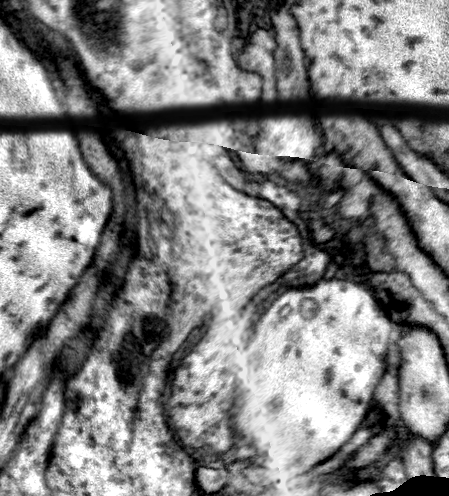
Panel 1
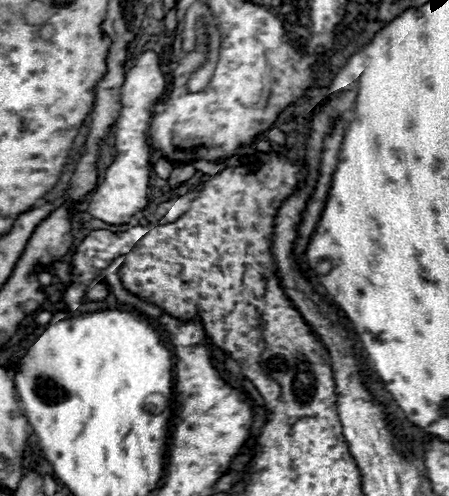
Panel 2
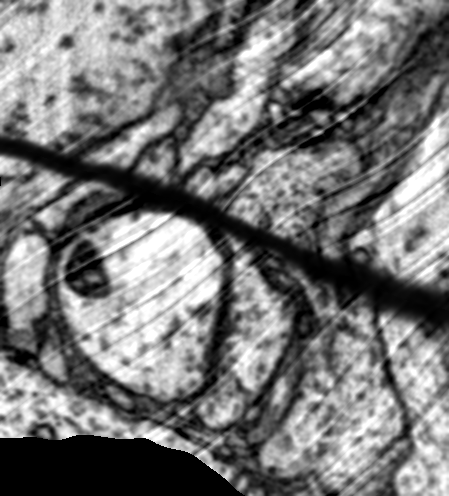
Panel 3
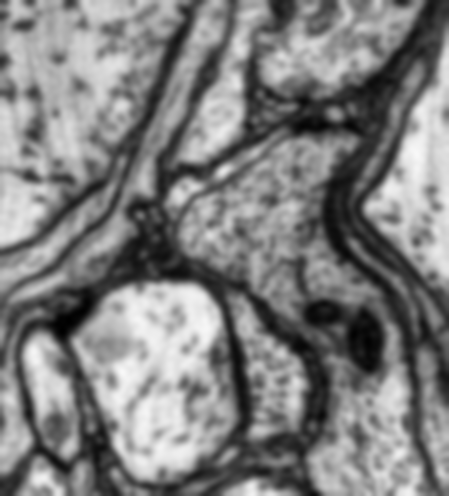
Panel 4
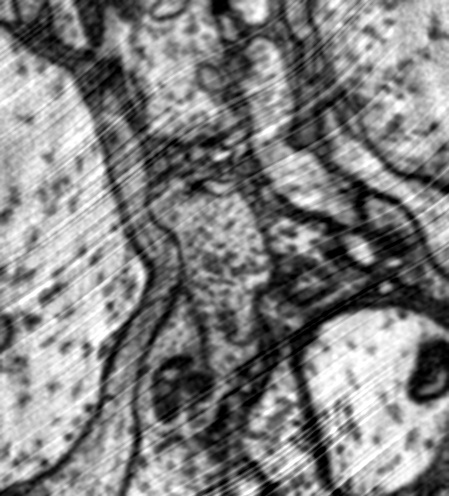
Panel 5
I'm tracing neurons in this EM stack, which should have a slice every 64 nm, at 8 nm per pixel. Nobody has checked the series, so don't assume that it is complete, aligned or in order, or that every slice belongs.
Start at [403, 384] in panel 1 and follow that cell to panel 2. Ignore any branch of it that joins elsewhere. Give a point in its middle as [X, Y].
[0, 432]

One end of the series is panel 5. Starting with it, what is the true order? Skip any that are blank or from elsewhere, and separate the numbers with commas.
5, 3, 2, 4, 1

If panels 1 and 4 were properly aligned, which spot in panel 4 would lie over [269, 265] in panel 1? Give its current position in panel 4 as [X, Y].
[206, 257]

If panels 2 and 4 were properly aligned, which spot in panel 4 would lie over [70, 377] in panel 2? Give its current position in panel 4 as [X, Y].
[139, 325]

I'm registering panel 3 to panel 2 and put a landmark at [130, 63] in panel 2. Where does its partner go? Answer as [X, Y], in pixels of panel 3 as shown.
[262, 4]

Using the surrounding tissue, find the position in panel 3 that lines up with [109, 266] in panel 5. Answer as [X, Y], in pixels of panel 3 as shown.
[387, 243]

